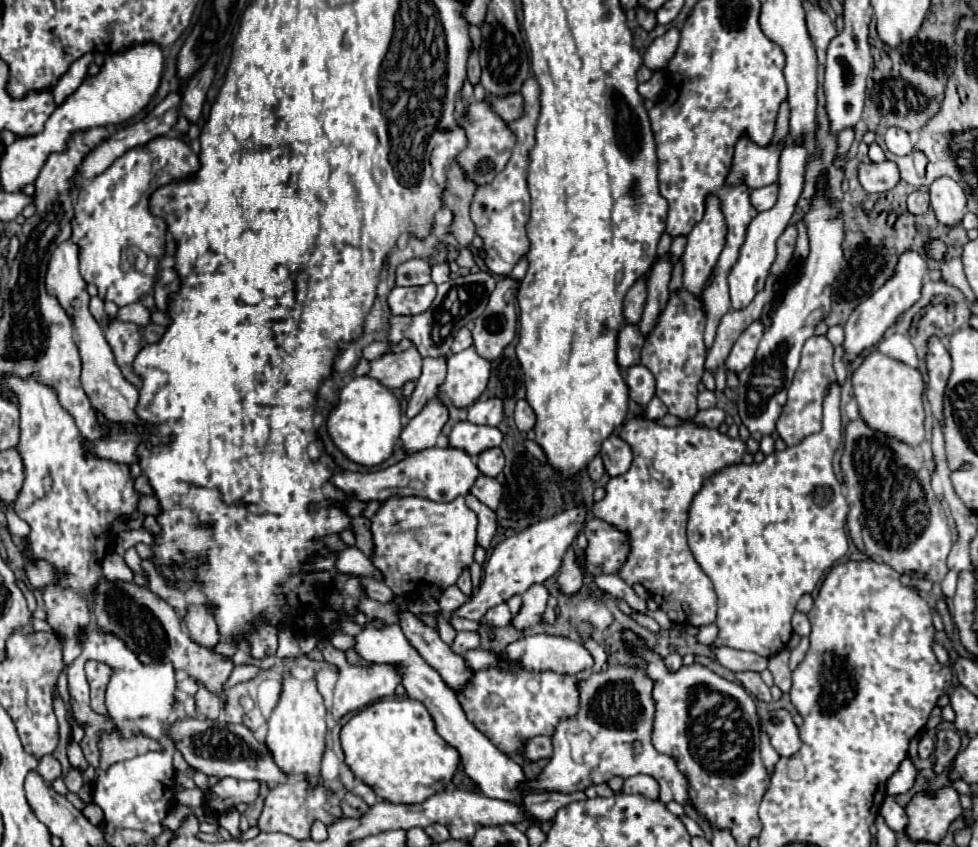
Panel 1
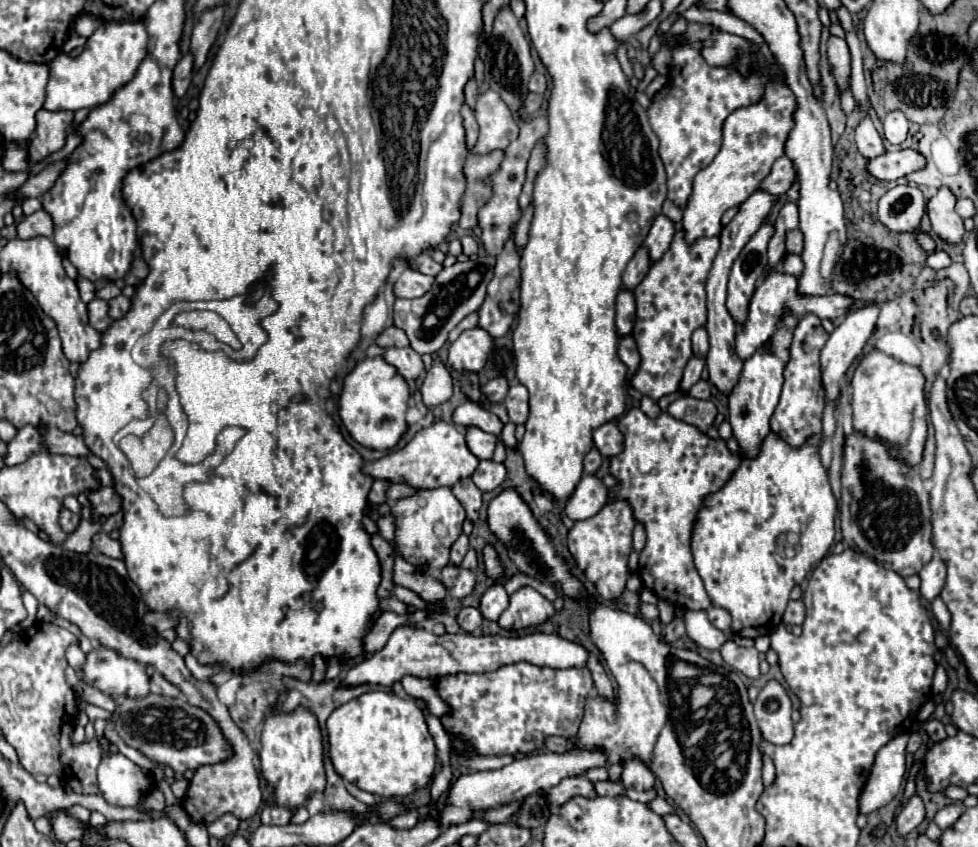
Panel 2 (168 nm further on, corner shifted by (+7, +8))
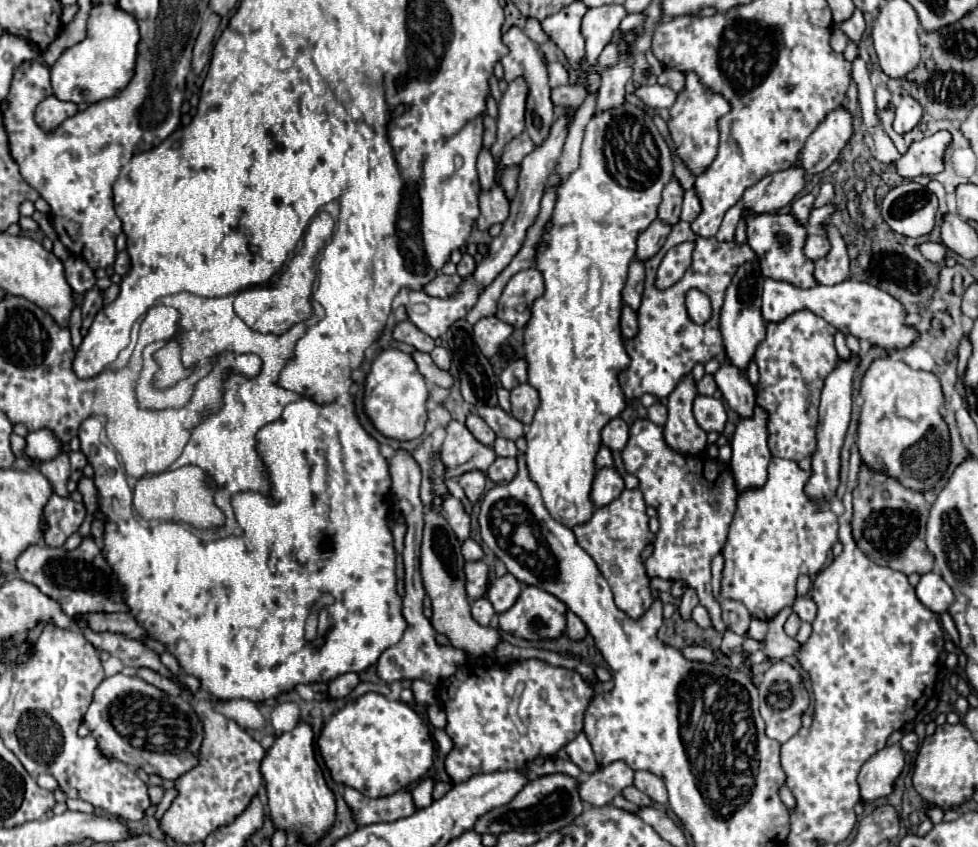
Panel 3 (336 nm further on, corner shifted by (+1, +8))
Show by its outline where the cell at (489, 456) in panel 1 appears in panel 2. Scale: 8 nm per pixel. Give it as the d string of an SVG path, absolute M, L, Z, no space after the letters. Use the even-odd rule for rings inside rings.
M468 427L466 429L466 443L468 449L478 457L478 459L492 459L494 447L496 447L496 437L490 433L484 433L482 429Z

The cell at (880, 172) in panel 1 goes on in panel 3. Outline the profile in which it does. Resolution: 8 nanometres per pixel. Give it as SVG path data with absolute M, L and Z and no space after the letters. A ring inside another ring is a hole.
M938 131L930 137L914 141L910 149L896 161L896 171L900 177L918 177L918 175L936 175L944 169L944 153L950 143L948 131Z

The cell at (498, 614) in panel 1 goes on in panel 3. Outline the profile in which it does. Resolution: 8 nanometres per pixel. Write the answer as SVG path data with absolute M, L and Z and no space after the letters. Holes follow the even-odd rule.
M506 573L504 577L500 577L500 579L496 579L492 583L492 587L488 589L486 597L494 605L494 611L500 615L500 613L508 611L514 605L514 601L518 599L520 591L522 591L520 581L514 575Z

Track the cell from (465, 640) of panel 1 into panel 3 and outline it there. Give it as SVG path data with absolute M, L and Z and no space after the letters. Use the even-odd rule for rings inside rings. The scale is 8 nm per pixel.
M476 599L476 601L472 601L472 617L480 623L480 625L490 625L490 621L492 621L492 617L494 617L494 607L490 605L490 601L488 599Z

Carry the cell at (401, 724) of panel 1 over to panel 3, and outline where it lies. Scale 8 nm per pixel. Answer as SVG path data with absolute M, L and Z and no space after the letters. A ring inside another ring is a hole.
M366 693L354 701L348 701L344 709L334 713L322 729L318 747L332 779L358 789L366 797L384 797L408 789L422 781L434 763L434 741L424 719L406 703L392 701L380 693Z

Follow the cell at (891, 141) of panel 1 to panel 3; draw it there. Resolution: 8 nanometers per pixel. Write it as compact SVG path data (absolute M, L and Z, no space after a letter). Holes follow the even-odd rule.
M902 97L902 101L896 107L894 117L894 131L896 133L908 133L912 131L922 119L922 107L912 97Z

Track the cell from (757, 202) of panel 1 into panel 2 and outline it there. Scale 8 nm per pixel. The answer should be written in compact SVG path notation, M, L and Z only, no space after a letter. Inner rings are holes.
M780 157L774 167L772 167L772 173L762 181L760 189L772 193L772 195L784 195L792 183L796 181L796 169L792 165L792 161L788 161L788 157Z

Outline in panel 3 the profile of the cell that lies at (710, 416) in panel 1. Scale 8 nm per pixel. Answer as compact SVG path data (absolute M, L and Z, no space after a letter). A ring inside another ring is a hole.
M698 395L694 399L694 419L706 433L722 431L726 423L726 411L724 411L722 401L714 397Z

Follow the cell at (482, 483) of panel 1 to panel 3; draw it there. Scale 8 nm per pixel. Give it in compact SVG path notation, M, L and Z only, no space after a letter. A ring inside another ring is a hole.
M498 457L486 471L486 477L494 483L506 483L512 481L516 475L516 457Z

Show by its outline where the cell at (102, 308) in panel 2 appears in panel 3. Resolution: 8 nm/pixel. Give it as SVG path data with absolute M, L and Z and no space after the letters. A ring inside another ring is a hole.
M92 289L84 295L82 301L82 327L88 329L94 321L94 317L102 311L104 303L102 303L102 291L100 289Z

